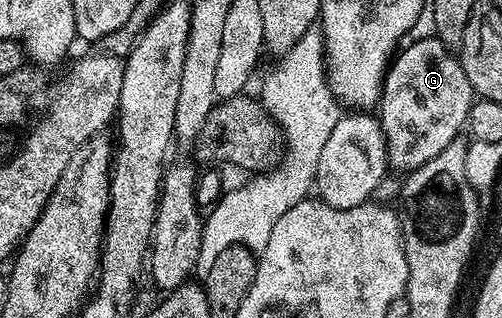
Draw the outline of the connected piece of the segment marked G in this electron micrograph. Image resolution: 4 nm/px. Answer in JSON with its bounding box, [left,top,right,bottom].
[379,36,475,172]

